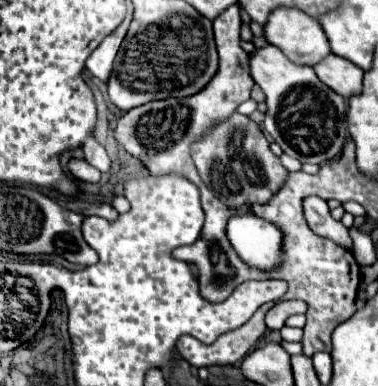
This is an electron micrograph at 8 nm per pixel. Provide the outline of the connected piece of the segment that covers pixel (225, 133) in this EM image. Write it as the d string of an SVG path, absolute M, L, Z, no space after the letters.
M235 112L231 120L217 124L203 140L197 140L191 146L191 154L201 180L225 206L231 208L267 204L289 178L281 160L269 150L269 142L261 128L249 116L239 112Z

